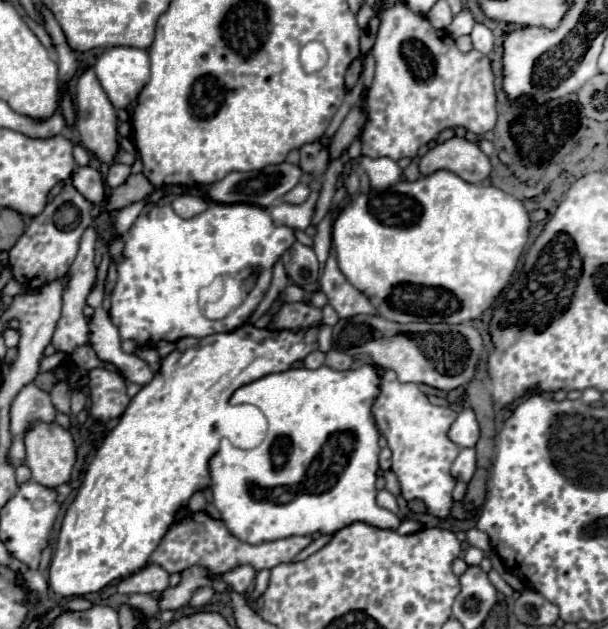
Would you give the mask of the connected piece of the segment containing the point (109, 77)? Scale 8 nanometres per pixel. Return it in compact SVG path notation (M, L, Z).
M108 48L94 66L96 78L116 110L128 108L150 80L148 52L140 48Z

